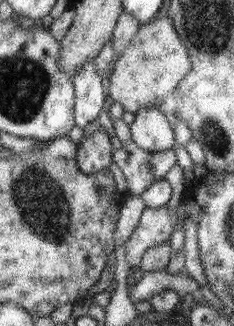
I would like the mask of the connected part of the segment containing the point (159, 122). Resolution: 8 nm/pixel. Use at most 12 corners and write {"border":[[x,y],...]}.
{"border":[[160,108],[135,112],[131,140],[142,150],[176,146]]}

